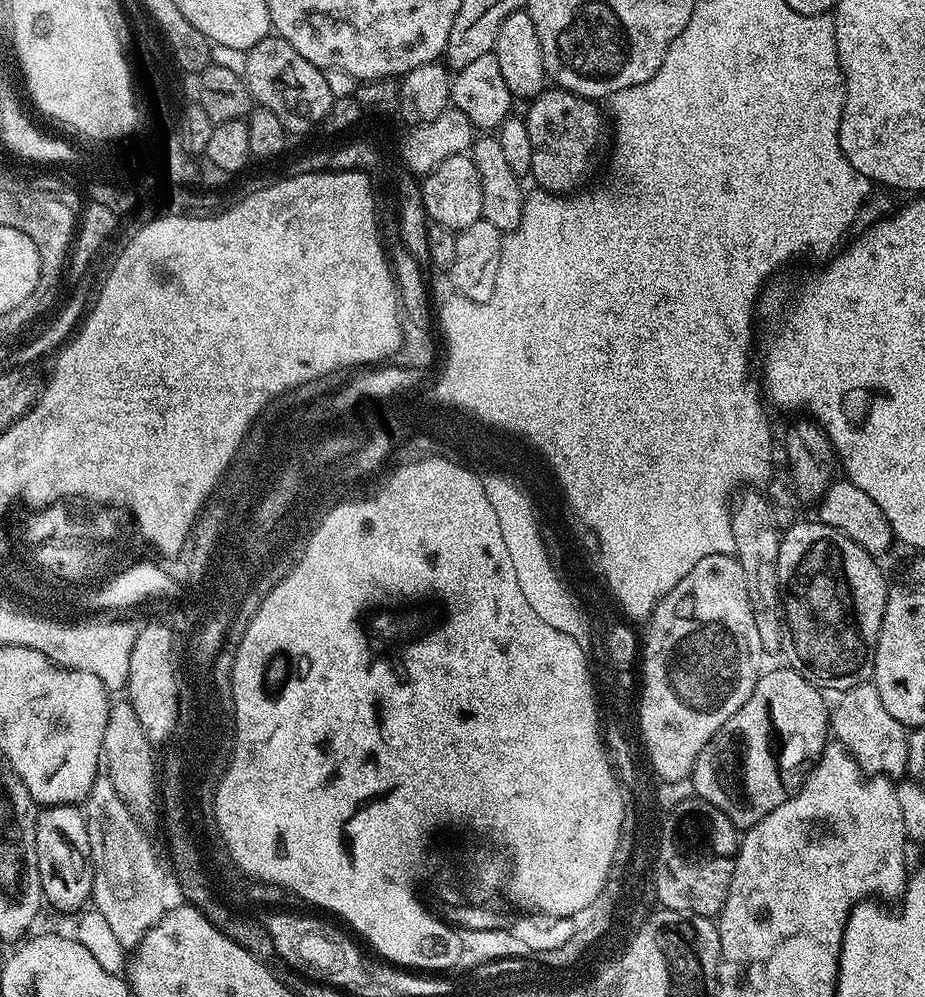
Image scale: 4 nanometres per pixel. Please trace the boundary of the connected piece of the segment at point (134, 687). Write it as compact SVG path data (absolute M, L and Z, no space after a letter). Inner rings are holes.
M147 625L137 631L134 650L130 654L130 674L126 689L126 699L134 706L134 714L138 714L138 722L142 722L142 730L146 730L146 738L150 738L153 746L160 746L161 736L167 735L175 717L177 698L177 692L172 688L172 668L168 668L169 637L161 632L161 628L153 630Z

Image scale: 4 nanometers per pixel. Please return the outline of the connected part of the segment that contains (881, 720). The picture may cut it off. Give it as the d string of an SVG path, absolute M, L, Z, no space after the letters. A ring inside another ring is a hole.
M875 683L848 688L835 699L836 708L834 704L830 712L831 735L851 752L861 772L868 776L903 777L908 768L909 733L903 724L886 714L886 706L882 706Z

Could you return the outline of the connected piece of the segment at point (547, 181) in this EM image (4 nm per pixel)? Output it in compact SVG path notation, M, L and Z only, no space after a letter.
M555 86L545 87L527 105L528 113L523 113L522 119L526 134L530 134L530 176L543 191L571 193L591 174L592 155L604 140L604 128L606 132L606 116L600 113L600 106L586 96Z

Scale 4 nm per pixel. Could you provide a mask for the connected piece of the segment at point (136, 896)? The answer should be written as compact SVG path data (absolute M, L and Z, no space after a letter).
M106 774L97 775L96 781L88 792L88 797L82 801L82 811L86 822L86 834L90 834L90 852L94 866L94 886L92 887L91 903L95 911L106 918L110 930L118 938L118 942L125 950L135 950L142 938L169 911L168 884L164 881L164 868L156 857L156 848L147 836L145 825L130 814L126 802L118 794L114 782Z

